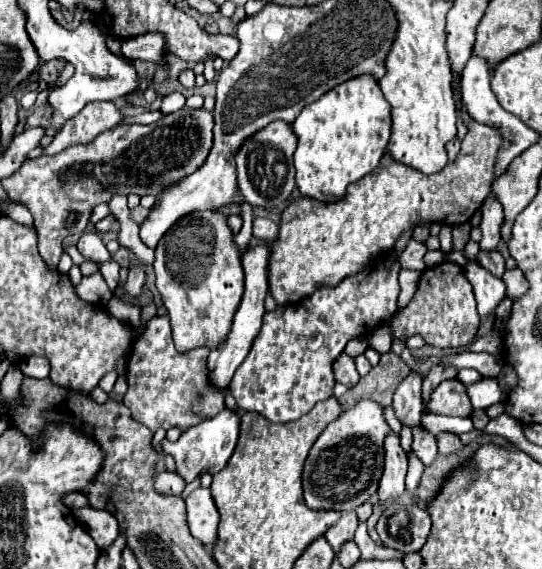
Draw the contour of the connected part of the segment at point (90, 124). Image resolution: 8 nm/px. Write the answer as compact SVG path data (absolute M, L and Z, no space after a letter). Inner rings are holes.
M90 102L76 118L70 118L64 128L54 136L52 144L46 146L46 154L58 154L74 144L90 144L104 130L120 124L122 118L110 118L116 112L110 102Z

